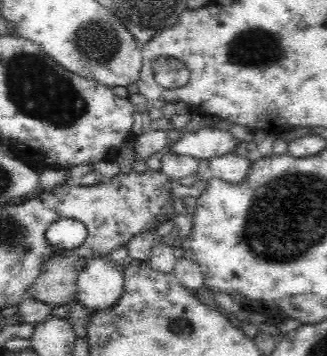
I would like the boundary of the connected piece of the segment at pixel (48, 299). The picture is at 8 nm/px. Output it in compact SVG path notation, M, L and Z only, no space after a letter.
M60 255L48 258L42 266L40 274L27 292L35 300L50 307L77 302L78 272L73 259Z

